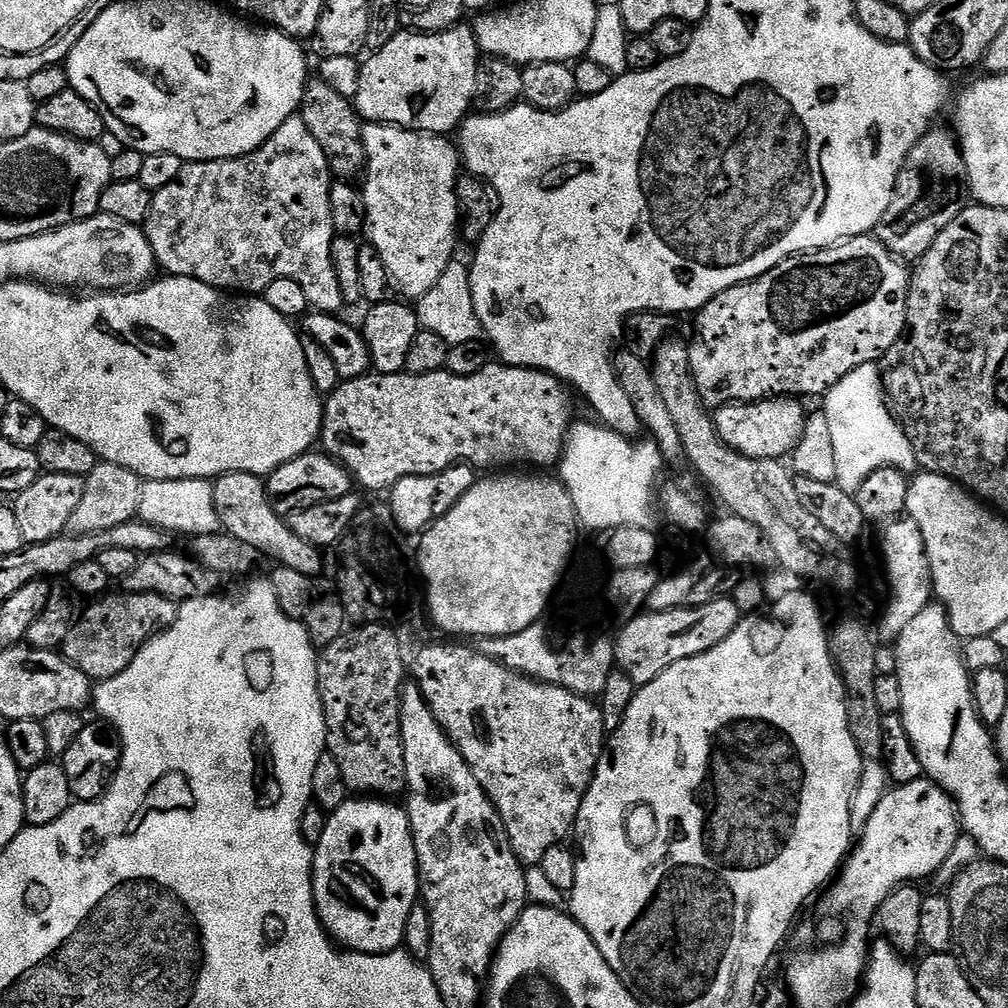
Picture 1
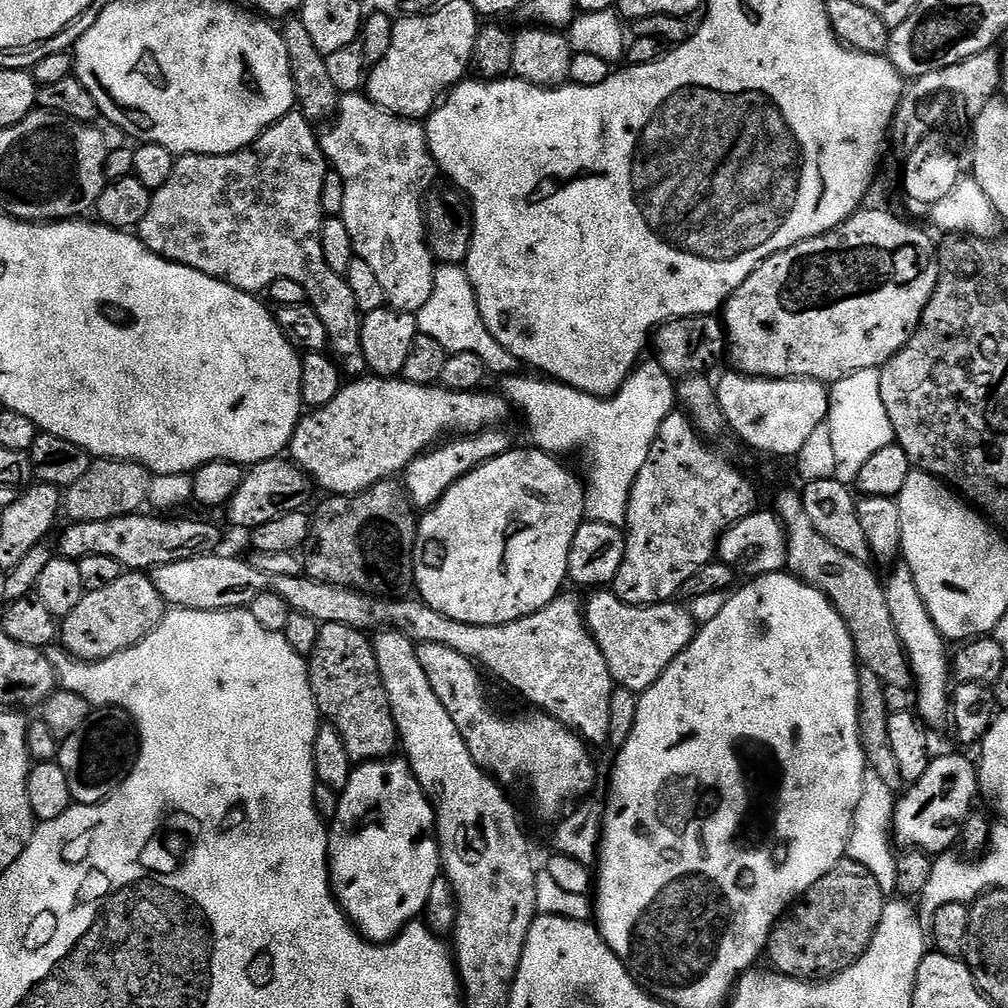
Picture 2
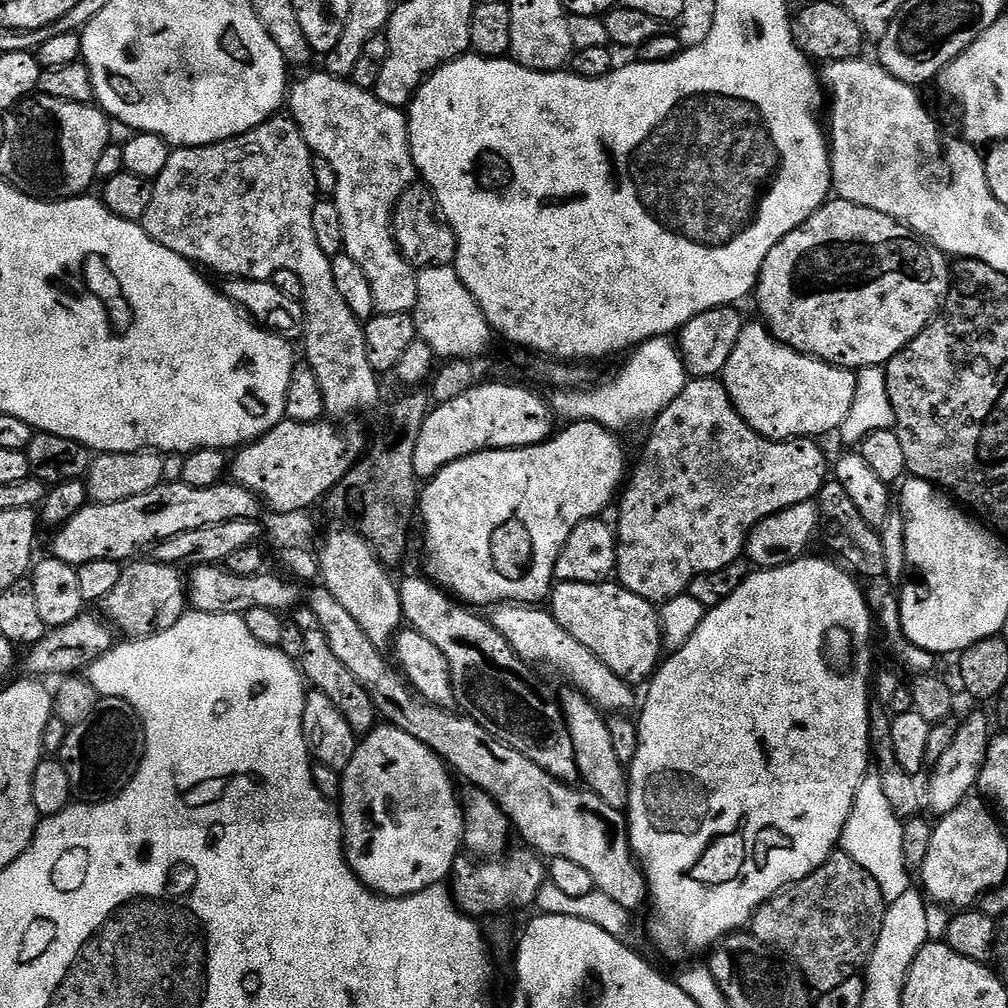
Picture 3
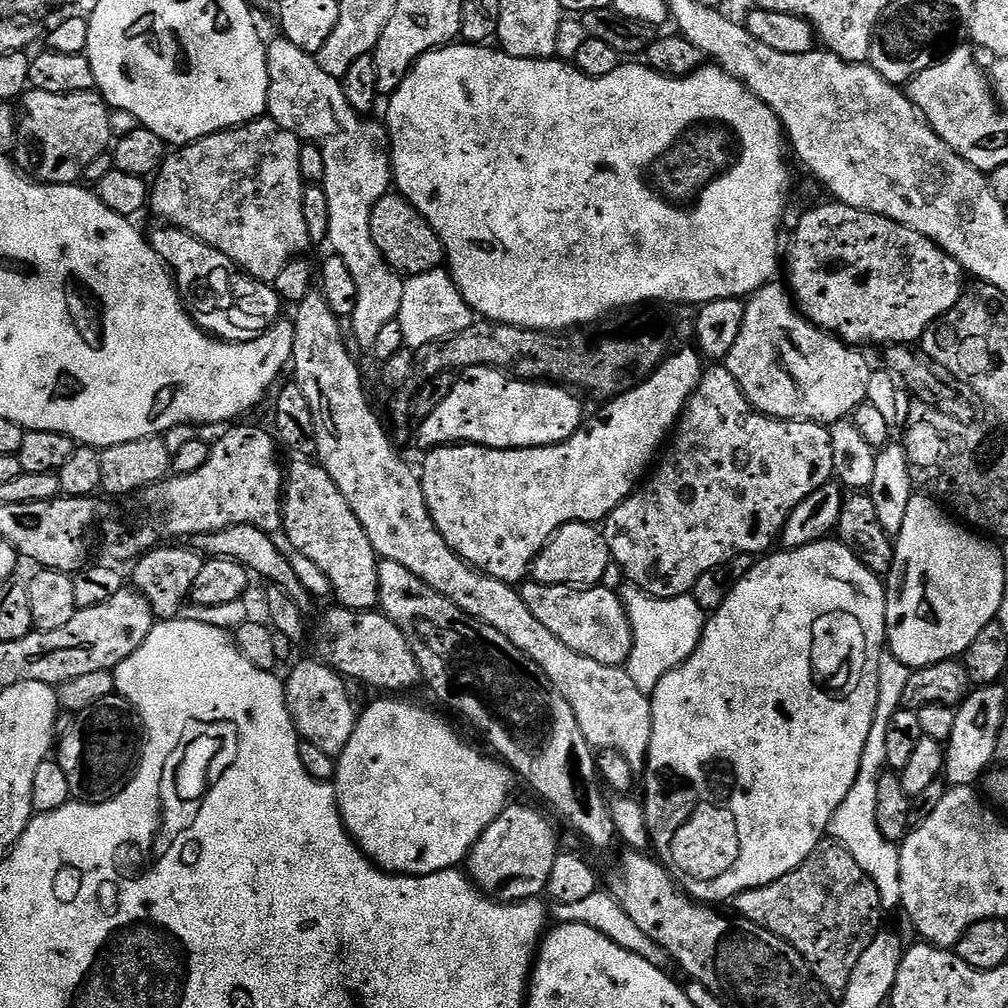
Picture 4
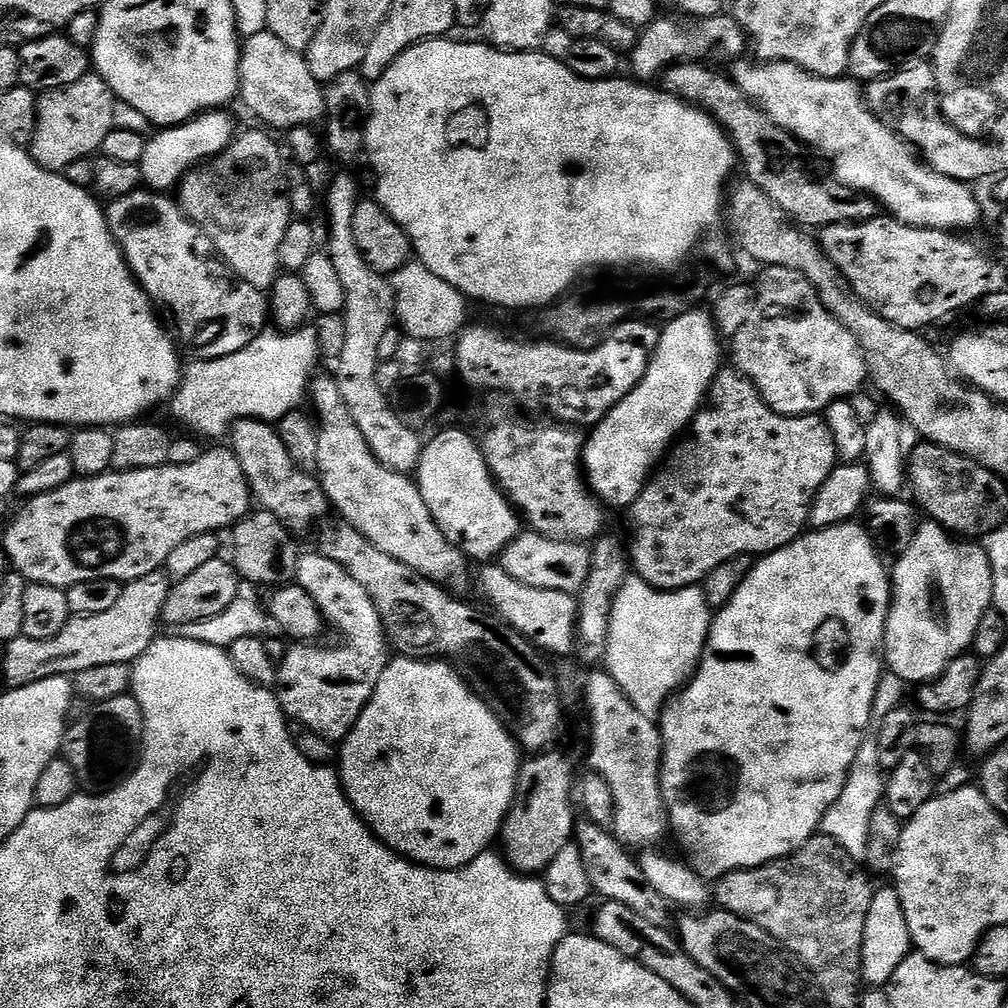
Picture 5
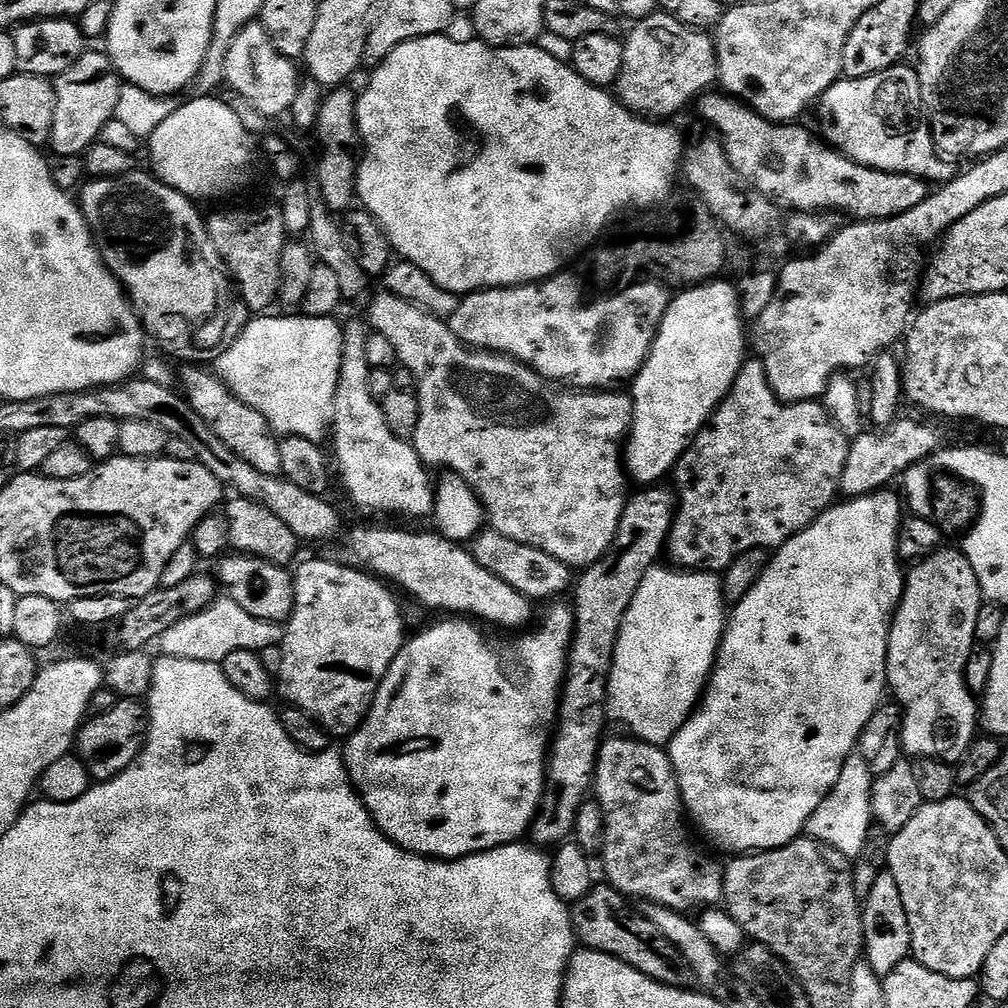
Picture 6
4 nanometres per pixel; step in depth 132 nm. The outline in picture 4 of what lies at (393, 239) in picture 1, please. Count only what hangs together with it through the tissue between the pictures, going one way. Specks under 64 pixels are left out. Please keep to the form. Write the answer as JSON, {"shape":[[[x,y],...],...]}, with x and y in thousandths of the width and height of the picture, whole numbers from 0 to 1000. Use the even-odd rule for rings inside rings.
{"shape":[[[281,36],[265,45],[266,69],[266,110],[265,114],[278,127],[283,127],[288,133],[297,135],[299,140],[314,143],[319,149],[319,157],[323,157],[323,173],[320,188],[323,200],[327,200],[327,228],[324,241],[329,242],[328,249],[343,260],[347,272],[351,272],[351,282],[355,284],[355,304],[347,315],[349,329],[353,337],[363,347],[369,347],[372,336],[389,317],[394,316],[399,304],[399,294],[402,279],[398,271],[393,270],[381,259],[381,254],[375,248],[371,236],[367,232],[367,214],[371,204],[381,194],[386,193],[390,186],[389,153],[380,122],[372,123],[369,117],[359,117],[351,105],[344,100],[338,80],[332,75],[323,73],[315,64],[311,53],[296,49]]]}

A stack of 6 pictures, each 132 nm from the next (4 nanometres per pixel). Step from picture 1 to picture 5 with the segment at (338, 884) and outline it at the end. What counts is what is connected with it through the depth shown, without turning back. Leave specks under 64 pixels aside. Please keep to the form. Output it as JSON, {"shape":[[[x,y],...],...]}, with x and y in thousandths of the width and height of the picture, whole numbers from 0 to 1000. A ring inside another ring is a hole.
{"shape":[[[394,650],[392,653],[386,654],[385,663],[379,669],[379,673],[375,677],[375,681],[371,685],[371,688],[367,692],[365,699],[359,703],[355,716],[347,724],[347,728],[336,739],[335,742],[335,769],[338,778],[341,779],[341,786],[345,789],[346,796],[349,797],[354,808],[361,813],[362,817],[368,821],[369,826],[376,831],[384,841],[390,841],[396,849],[403,853],[408,853],[410,857],[420,857],[422,861],[439,861],[441,863],[451,863],[453,861],[460,861],[466,855],[470,855],[479,845],[485,844],[489,840],[488,836],[493,836],[494,830],[500,824],[500,813],[504,811],[504,806],[507,805],[509,798],[514,793],[514,783],[516,781],[516,763],[518,761],[518,743],[512,736],[512,731],[504,724],[503,718],[493,710],[492,706],[485,700],[475,688],[468,686],[464,676],[460,674],[457,668],[453,667],[449,660],[438,655],[410,655],[408,651]]]}

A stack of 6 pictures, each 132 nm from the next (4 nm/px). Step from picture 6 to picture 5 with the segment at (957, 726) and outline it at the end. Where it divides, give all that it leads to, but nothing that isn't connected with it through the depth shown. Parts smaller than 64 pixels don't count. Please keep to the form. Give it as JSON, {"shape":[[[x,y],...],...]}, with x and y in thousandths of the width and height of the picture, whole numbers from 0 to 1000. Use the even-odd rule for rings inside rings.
{"shape":[[[917,518],[914,519],[913,524],[907,530],[907,538],[903,538],[901,545],[888,557],[889,564],[887,563],[884,564],[885,597],[881,600],[881,616],[877,622],[877,646],[875,651],[879,656],[880,666],[891,669],[891,673],[895,673],[902,680],[912,681],[929,675],[947,654],[959,648],[964,641],[966,625],[970,625],[970,617],[974,617],[974,609],[978,609],[985,602],[984,586],[986,585],[986,573],[984,572],[982,554],[979,547],[973,541],[971,544],[968,540],[971,539],[957,538],[955,535],[949,534],[945,529],[939,528],[934,520]]]}

